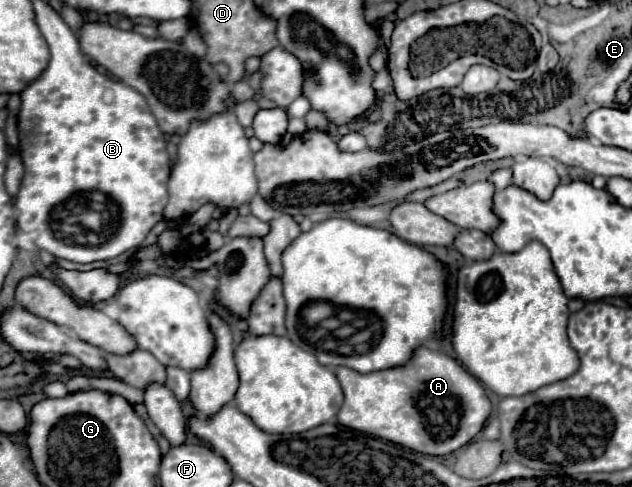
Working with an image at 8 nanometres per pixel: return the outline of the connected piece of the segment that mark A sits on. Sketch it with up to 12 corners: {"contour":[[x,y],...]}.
{"contour":[[416,347],[372,373],[336,367],[338,425],[426,455],[490,415],[456,359]]}

